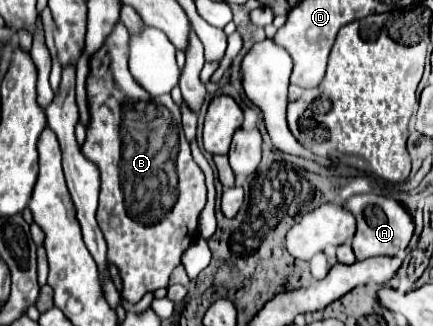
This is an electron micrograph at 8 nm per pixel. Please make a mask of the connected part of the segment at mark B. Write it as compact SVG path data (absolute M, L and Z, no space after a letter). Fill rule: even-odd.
M119 23L113 29L113 33L105 39L103 47L109 49L111 69L93 71L87 77L91 123L81 151L89 161L95 161L101 173L97 225L107 241L107 261L117 267L119 277L123 281L121 299L127 303L131 301L137 303L147 291L167 287L171 271L181 263L183 251L191 245L197 233L197 217L205 207L207 189L205 189L205 175L193 161L189 143L183 135L179 105L171 99L171 95L151 97L131 77L127 69L129 35L123 23Z

